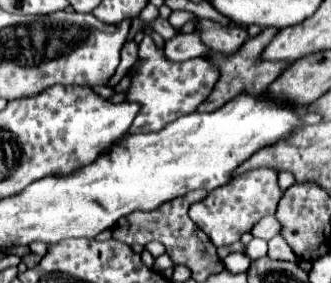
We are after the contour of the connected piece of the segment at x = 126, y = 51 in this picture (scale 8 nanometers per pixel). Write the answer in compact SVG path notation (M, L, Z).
M127 41L121 50L121 60L113 78L109 80L107 86L117 85L125 76L128 68L132 67L138 58L138 44L135 41Z

